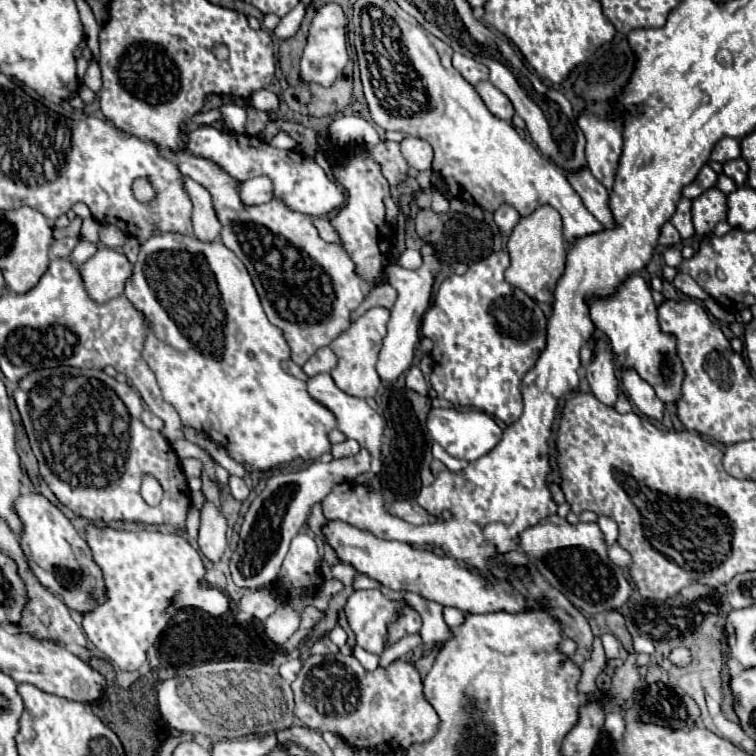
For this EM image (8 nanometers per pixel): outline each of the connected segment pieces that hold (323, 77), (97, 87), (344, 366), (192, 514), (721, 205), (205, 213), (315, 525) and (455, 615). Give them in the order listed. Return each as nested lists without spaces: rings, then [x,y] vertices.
[[[327,3],[319,9],[319,17],[313,17],[309,27],[309,41],[301,57],[301,79],[315,81],[321,85],[331,85],[337,75],[345,69],[349,61],[347,55],[347,17],[337,3]]]
[[[89,63],[89,69],[83,77],[83,83],[93,91],[93,93],[99,93],[101,91],[101,71],[99,71],[99,65],[97,63]]]
[[[371,307],[365,315],[361,315],[357,321],[353,321],[349,325],[349,329],[339,333],[339,337],[335,337],[331,341],[329,347],[333,349],[333,353],[339,359],[337,367],[331,371],[331,377],[337,383],[337,387],[341,391],[345,391],[347,395],[361,397],[361,399],[373,397],[377,387],[381,385],[375,363],[377,363],[377,355],[381,351],[381,341],[385,337],[387,321],[389,321],[389,309],[387,307]]]
[[[191,500],[191,506],[190,506],[189,512],[187,514],[187,519],[186,519],[187,533],[191,537],[197,538],[198,532],[199,532],[199,527],[200,527],[199,511],[195,507],[193,501]]]
[[[711,187],[709,191],[693,199],[691,213],[697,235],[707,237],[713,233],[719,221],[725,221],[725,199],[727,197],[717,187]]]
[[[183,175],[185,191],[193,203],[193,229],[195,237],[201,241],[213,241],[219,237],[219,221],[215,217],[213,205],[211,205],[211,195],[205,187],[195,183],[191,177]]]
[[[317,503],[315,507],[313,507],[313,511],[311,511],[311,519],[309,519],[309,527],[315,531],[315,535],[319,535],[321,539],[323,539],[323,535],[321,535],[321,527],[325,525],[325,515],[323,515],[323,507],[321,507],[321,503]]]
[[[445,607],[443,609],[443,619],[445,619],[445,623],[449,627],[455,627],[455,625],[463,623],[463,613],[459,609],[455,609],[455,607]]]

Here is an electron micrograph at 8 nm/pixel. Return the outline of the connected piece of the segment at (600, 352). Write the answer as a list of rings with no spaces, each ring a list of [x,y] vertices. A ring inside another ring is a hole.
[[[597,341],[597,353],[593,361],[587,365],[585,373],[591,393],[605,405],[615,405],[617,395],[619,395],[619,381],[615,379],[615,369],[613,369],[613,355],[605,347],[605,343]]]

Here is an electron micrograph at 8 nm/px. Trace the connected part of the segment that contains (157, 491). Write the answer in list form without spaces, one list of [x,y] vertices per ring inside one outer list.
[[[145,477],[141,483],[141,497],[149,505],[157,505],[161,501],[161,485],[153,477]]]

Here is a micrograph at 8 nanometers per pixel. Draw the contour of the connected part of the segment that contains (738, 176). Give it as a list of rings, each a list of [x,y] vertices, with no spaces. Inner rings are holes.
[[[739,157],[739,159],[733,159],[733,161],[727,161],[723,163],[723,173],[733,179],[737,185],[743,185],[745,179],[747,179],[747,163]]]

